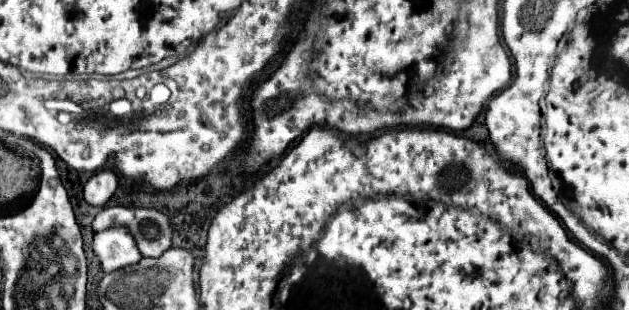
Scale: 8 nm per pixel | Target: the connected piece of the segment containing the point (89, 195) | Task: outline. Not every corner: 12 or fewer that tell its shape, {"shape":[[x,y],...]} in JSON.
{"shape":[[99,170],[85,184],[91,206],[103,206],[117,190],[119,176]]}

